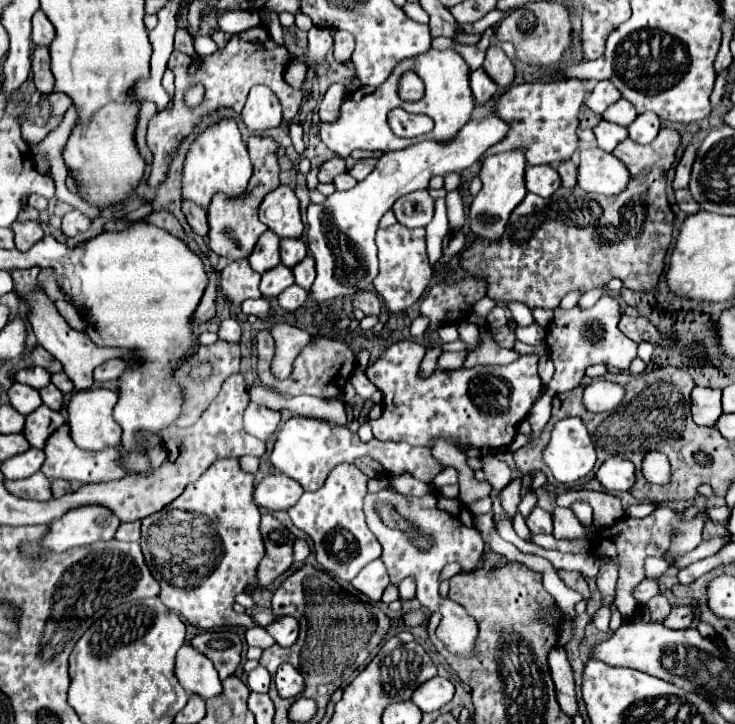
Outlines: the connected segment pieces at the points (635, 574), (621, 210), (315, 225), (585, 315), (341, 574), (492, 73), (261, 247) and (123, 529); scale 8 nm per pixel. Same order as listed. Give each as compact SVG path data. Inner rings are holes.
M657 507L649 517L635 519L635 517L621 517L615 527L619 529L611 541L615 545L613 551L599 551L597 557L607 557L611 559L617 569L619 569L619 579L617 579L617 609L623 619L631 621L639 613L639 603L633 597L633 589L645 579L645 559L647 557L661 557L665 561L673 561L675 557L693 551L703 539L701 539L701 529L703 525L711 521L707 513L699 513L693 519L685 519L683 511L675 511L671 507Z
M661 129L657 139L649 145L637 145L631 139L619 143L613 155L629 167L631 181L623 193L613 197L585 193L577 187L575 189L561 187L549 199L527 193L523 203L513 209L513 215L509 217L509 223L501 239L497 239L497 243L481 243L481 239L475 239L459 253L461 267L477 277L487 275L487 295L491 299L499 303L521 301L529 309L533 307L555 309L569 291L573 289L589 291L597 285L609 283L613 277L623 279L625 287L633 291L653 289L663 273L665 267L663 259L673 233L675 215L665 195L665 173L675 161L675 151L679 143L681 135L673 129Z
M489 113L481 119L469 121L455 135L455 139L447 143L421 141L407 149L385 153L377 161L373 173L367 179L359 181L353 189L335 191L327 195L323 203L311 203L307 207L307 247L315 259L317 279L311 287L307 305L321 305L329 299L355 295L359 291L369 289L379 273L375 231L385 211L389 211L399 197L417 189L427 189L431 177L471 167L485 155L485 151L491 145L505 139L507 131L509 125L497 113Z
M603 295L593 307L581 309L579 305L573 309L555 309L555 317L547 329L547 345L549 357L555 365L555 375L549 383L549 393L555 395L559 391L571 391L581 385L585 377L585 369L595 363L605 363L607 367L627 371L631 361L637 357L637 343L633 343L627 335L619 331L621 307L619 301L611 295ZM553 329L553 335L551 335ZM551 335L551 337L549 337Z
M341 463L329 473L325 485L319 491L303 493L301 499L287 511L293 525L311 537L315 561L321 571L333 573L333 577L345 583L351 583L357 577L357 571L361 571L361 567L381 557L381 543L369 531L363 513L367 479L369 477L355 465Z
M493 45L487 49L487 57L485 57L483 69L487 71L487 75L501 89L507 89L513 83L513 79L515 79L515 67L513 67L511 59L499 47L493 47Z
M265 231L249 255L249 265L253 271L265 273L279 263L279 237L273 231Z
M141 521L121 523L115 533L115 539L117 541L139 541L139 527L141 527Z

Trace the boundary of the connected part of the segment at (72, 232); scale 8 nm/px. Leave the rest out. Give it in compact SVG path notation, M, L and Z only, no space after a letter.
M71 211L71 213L67 213L65 217L63 217L63 225L61 225L61 229L63 229L63 233L67 235L67 237L77 237L77 235L81 235L81 233L85 233L89 227L87 227L87 217L81 213L81 211Z

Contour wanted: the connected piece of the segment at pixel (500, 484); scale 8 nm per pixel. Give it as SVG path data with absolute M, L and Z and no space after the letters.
M483 455L481 457L481 469L485 473L485 479L493 485L495 491L501 491L513 477L511 477L511 469L507 467L505 461L501 461L495 455Z

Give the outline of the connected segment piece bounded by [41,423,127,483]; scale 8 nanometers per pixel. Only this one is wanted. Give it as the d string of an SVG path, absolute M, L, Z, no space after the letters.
M63 423L63 427L59 427L45 445L45 465L41 467L41 471L49 477L49 479L67 479L67 481L81 481L81 483L99 483L99 481L113 481L113 479L121 479L127 475L127 469L121 465L121 453L117 449L105 449L105 451L85 451L79 449L71 435L69 435L69 423Z

